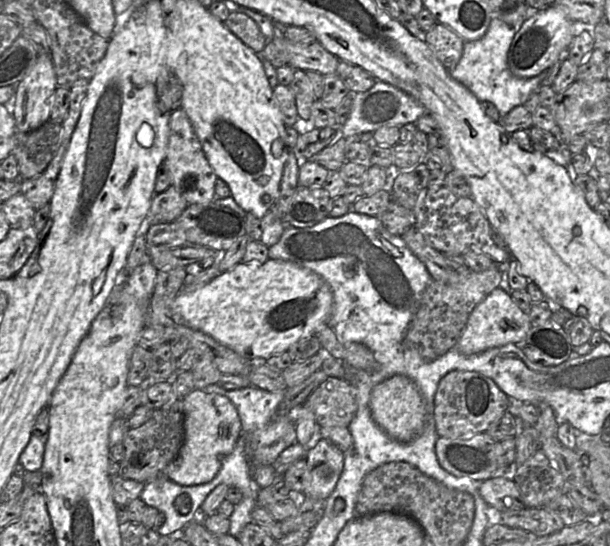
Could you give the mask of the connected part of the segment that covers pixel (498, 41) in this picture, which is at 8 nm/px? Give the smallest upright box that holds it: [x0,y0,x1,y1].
[449,16,547,117]

